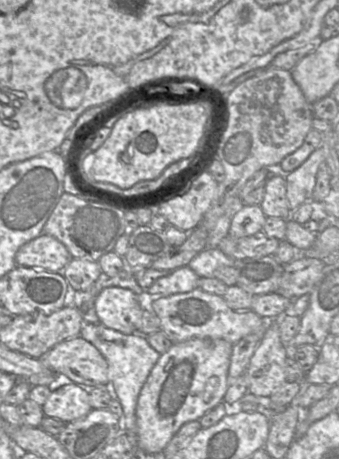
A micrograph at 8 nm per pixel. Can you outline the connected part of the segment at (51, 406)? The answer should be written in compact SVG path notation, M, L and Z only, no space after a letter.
M61 380L42 405L44 416L70 423L85 417L92 410L89 390L82 386Z

